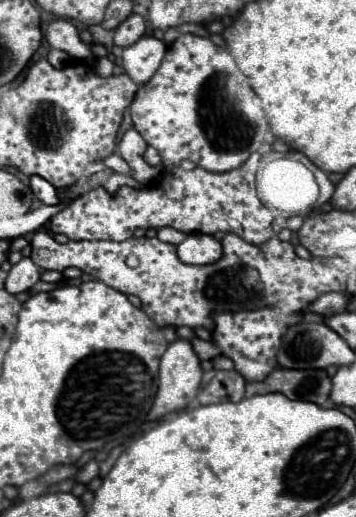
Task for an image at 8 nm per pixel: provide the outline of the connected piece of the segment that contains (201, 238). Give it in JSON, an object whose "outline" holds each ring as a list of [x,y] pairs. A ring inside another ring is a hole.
{"outline":[[[188,234],[176,248],[186,264],[212,264],[222,256],[222,244],[208,234]]]}

